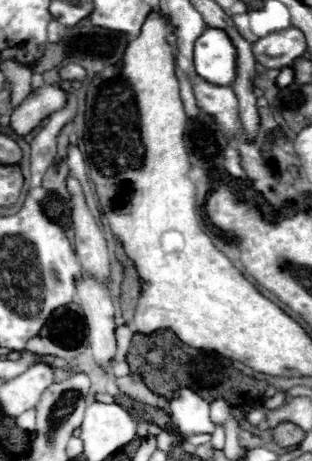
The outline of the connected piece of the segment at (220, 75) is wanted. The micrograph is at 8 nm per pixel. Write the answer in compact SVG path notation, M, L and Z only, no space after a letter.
M206 28L194 46L196 72L218 86L236 80L236 48L220 28Z

